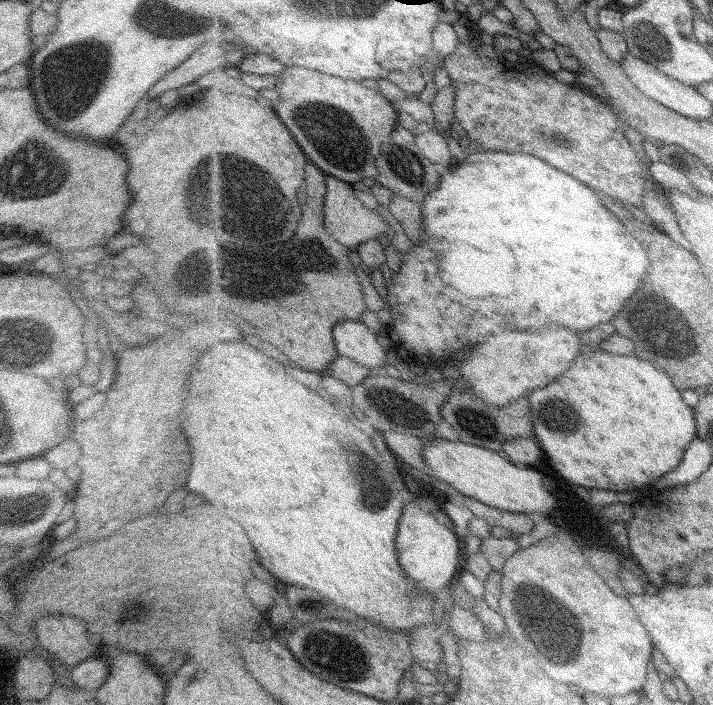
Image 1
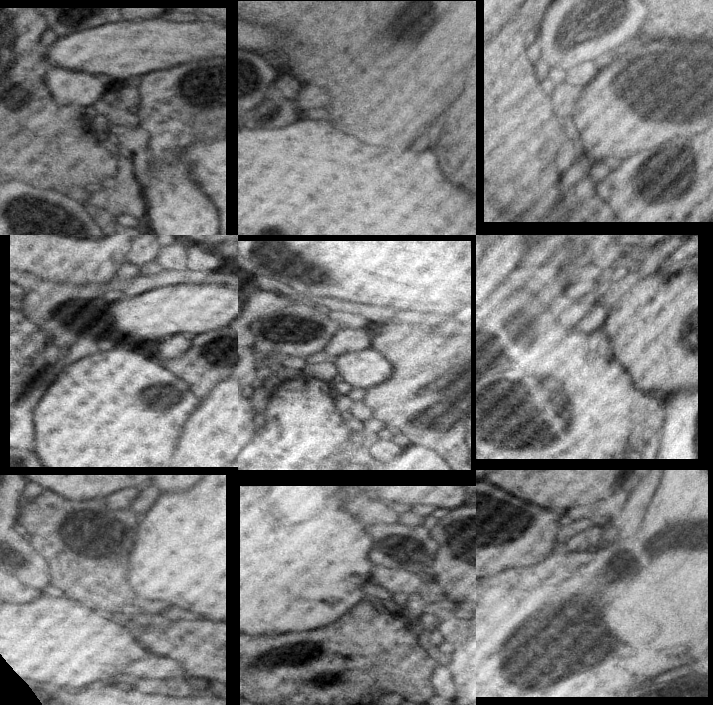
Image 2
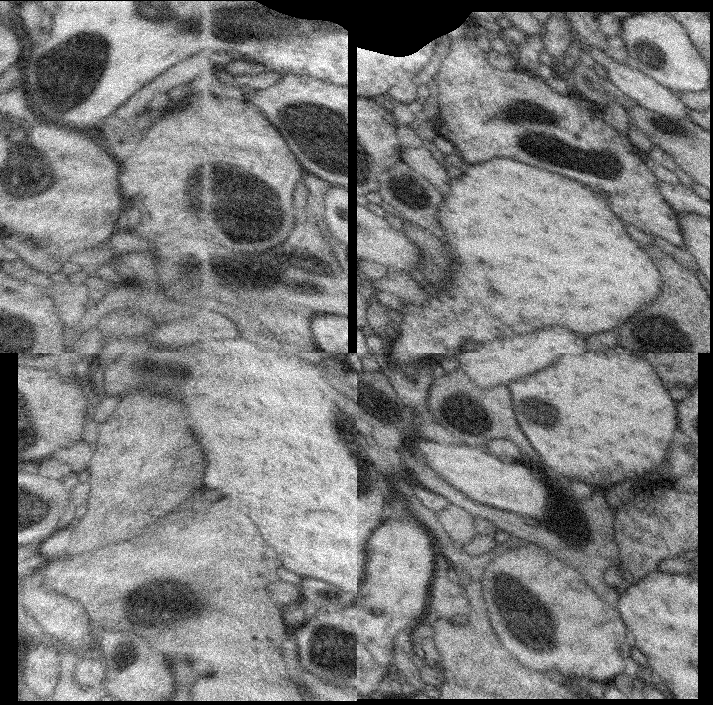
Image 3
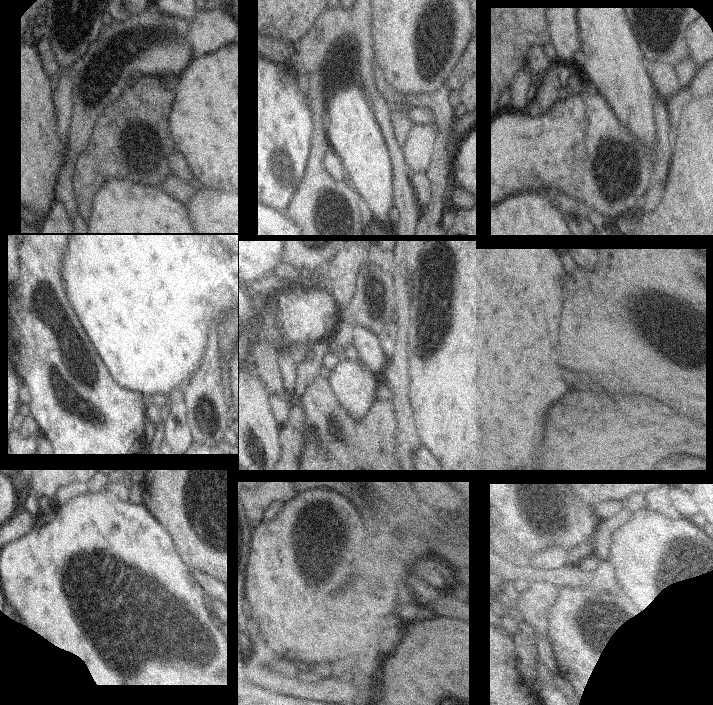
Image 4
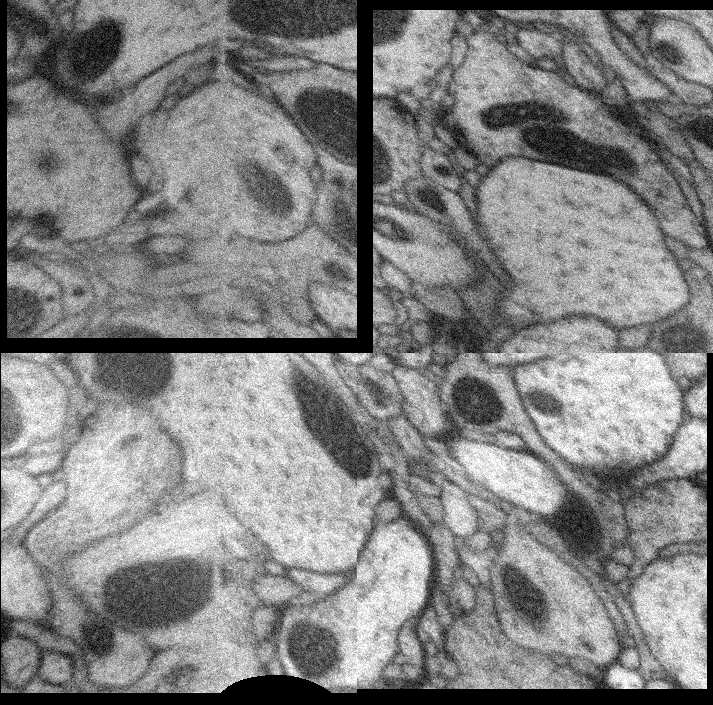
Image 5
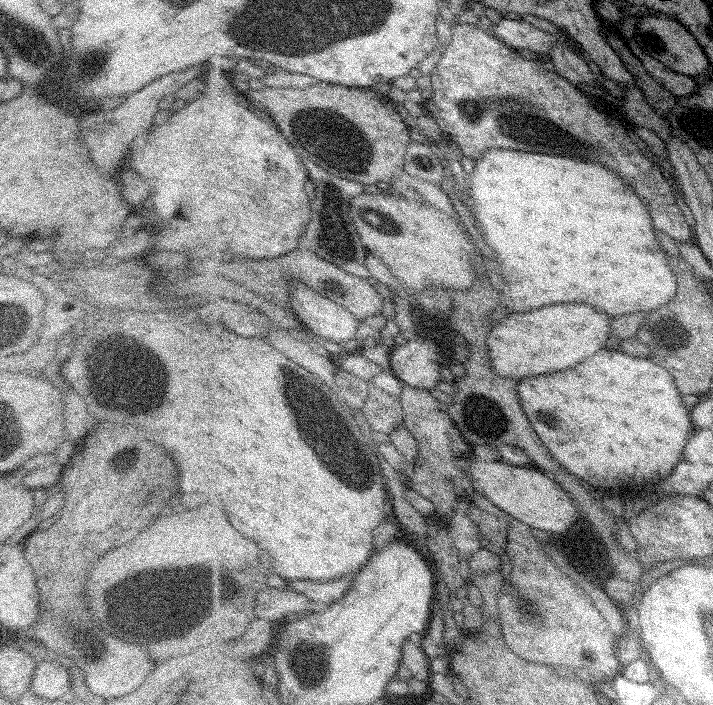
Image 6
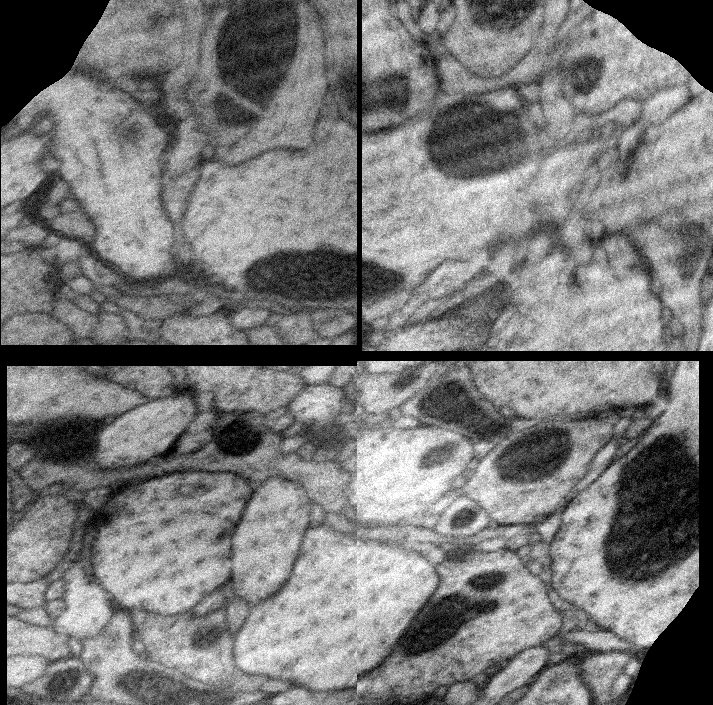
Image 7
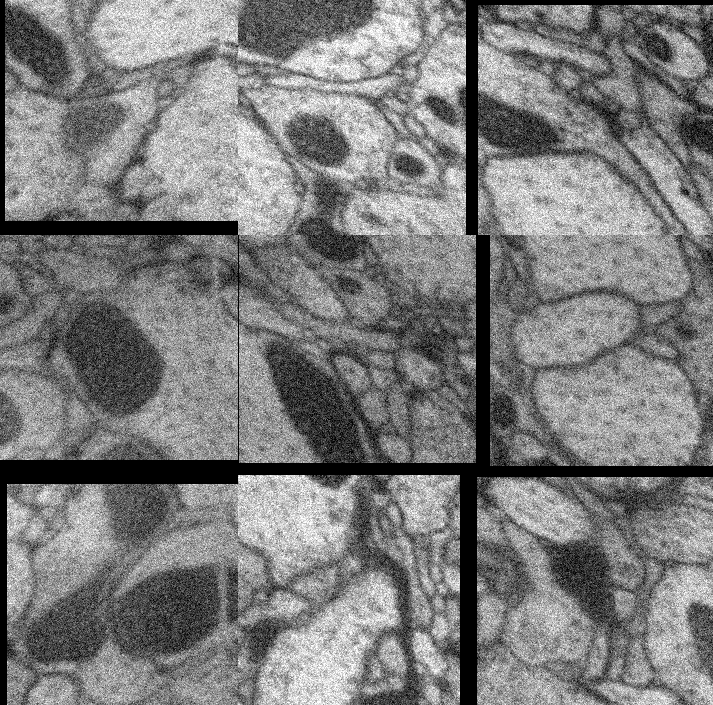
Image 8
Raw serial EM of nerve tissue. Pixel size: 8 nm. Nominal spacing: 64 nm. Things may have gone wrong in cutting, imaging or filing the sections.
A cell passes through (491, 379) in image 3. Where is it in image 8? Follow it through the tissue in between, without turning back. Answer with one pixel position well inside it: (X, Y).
(571, 333)

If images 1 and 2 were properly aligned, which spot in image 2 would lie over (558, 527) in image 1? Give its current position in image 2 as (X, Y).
(104, 302)

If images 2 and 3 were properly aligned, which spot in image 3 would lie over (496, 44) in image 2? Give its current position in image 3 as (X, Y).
(110, 535)

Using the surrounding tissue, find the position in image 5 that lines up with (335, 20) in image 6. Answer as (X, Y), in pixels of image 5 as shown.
(342, 5)

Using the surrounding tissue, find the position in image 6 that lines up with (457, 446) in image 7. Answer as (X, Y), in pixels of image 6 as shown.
(365, 210)

